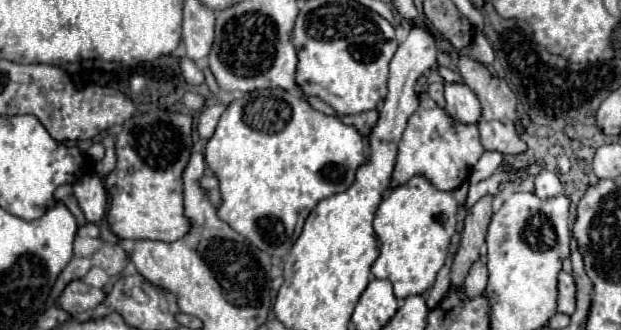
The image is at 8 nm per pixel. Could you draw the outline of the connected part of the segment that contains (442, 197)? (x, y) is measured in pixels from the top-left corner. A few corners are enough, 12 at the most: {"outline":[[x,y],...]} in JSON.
{"outline":[[422,176],[378,206],[372,274],[424,294],[456,234],[452,192]]}

